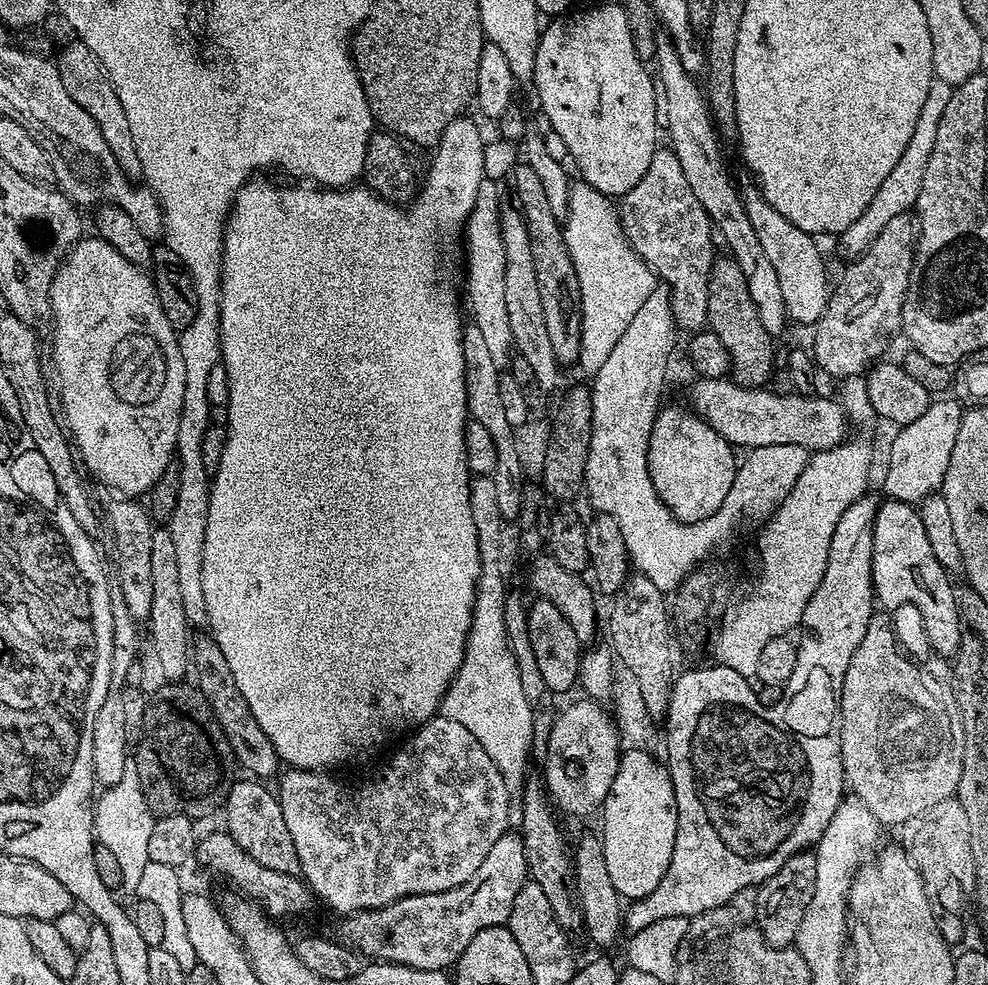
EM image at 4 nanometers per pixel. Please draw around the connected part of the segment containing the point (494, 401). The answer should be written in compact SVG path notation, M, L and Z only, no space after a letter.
M472 322L465 323L464 341L464 377L468 387L468 415L471 419L482 422L486 430L494 438L496 447L496 465L490 474L492 480L492 496L496 499L496 512L504 520L519 521L521 512L524 511L524 468L520 465L520 452L516 449L517 433L506 419L502 411L502 394L500 393L501 373L498 374L498 365L490 358L490 353L482 339L482 333Z

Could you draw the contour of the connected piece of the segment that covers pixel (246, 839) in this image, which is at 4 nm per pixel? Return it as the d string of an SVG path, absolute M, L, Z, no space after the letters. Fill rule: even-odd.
M243 778L231 785L228 796L224 800L222 817L226 823L226 831L254 858L261 866L270 870L282 870L282 874L297 875L300 870L298 850L294 850L294 838L290 838L290 830L286 830L286 818L282 818L282 806L277 793L268 789L267 783L255 778Z

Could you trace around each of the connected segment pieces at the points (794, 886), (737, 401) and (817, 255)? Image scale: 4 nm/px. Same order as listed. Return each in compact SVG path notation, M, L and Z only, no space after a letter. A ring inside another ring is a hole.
M805 850L786 858L782 870L759 885L758 910L754 923L767 944L775 948L795 945L798 926L806 914L806 906L810 906L810 898L814 898L815 881L816 854L815 851Z
M696 378L690 408L723 440L743 450L783 444L802 446L805 450L831 448L837 443L840 424L845 423L843 407L835 399L823 400L812 394L780 396L764 388L743 388L730 378Z
M748 182L742 188L744 210L750 218L750 226L754 226L754 234L758 234L758 242L762 250L766 250L766 258L770 258L774 266L774 274L778 274L778 287L782 289L782 302L789 321L797 320L800 324L815 325L826 310L830 295L830 280L824 269L824 256L820 253L817 237L806 230L798 230L794 222L782 218L774 206L770 206L760 194L755 183Z

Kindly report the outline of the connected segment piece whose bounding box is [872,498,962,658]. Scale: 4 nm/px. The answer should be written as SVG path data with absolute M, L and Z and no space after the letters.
M885 499L877 507L876 521L872 526L872 590L885 609L900 608L909 604L920 615L928 644L940 656L955 657L960 651L962 621L956 605L956 595L950 586L947 573L930 550L926 526L919 511L911 503Z

